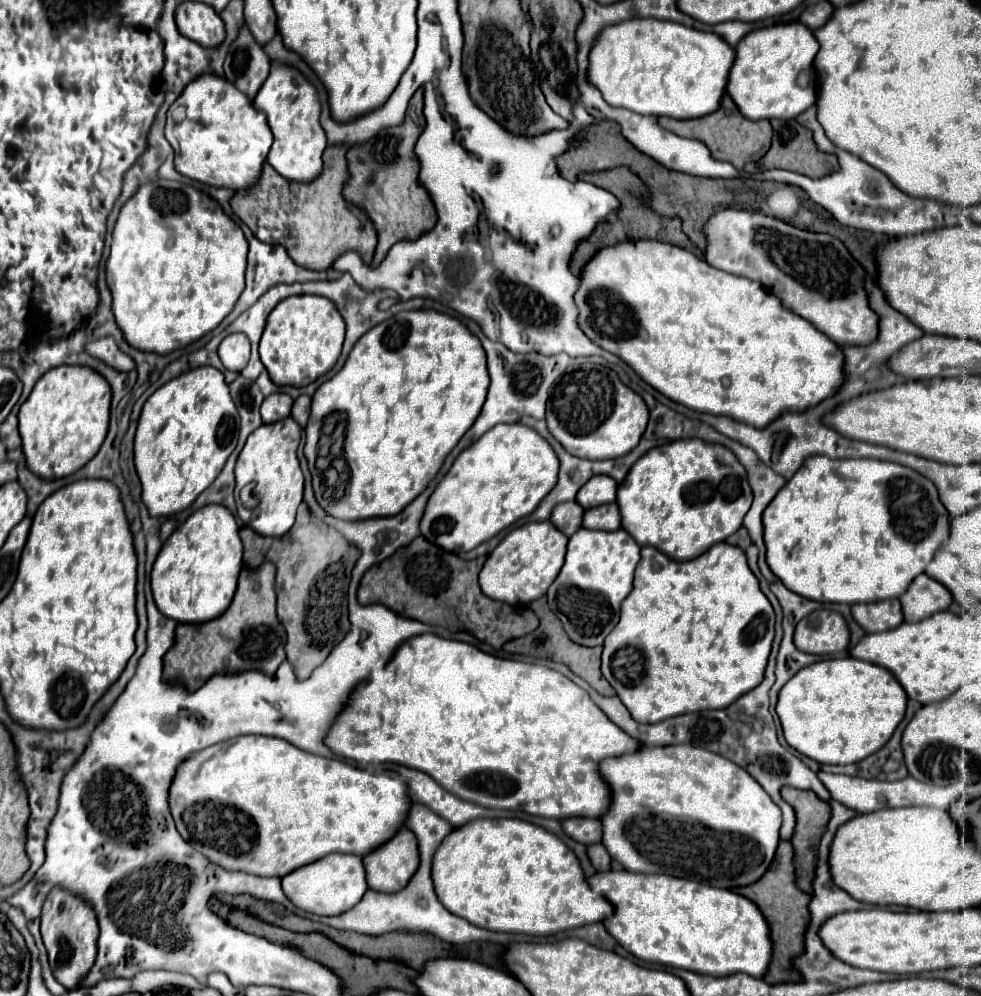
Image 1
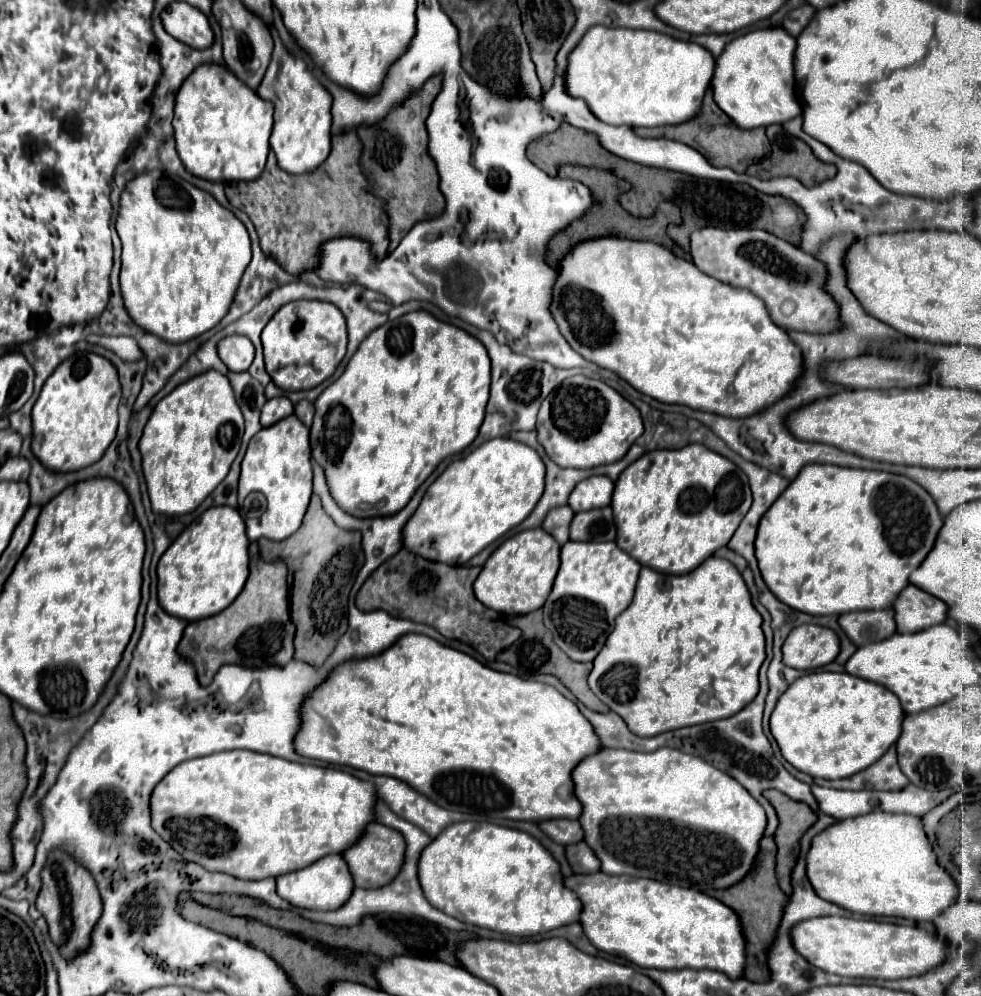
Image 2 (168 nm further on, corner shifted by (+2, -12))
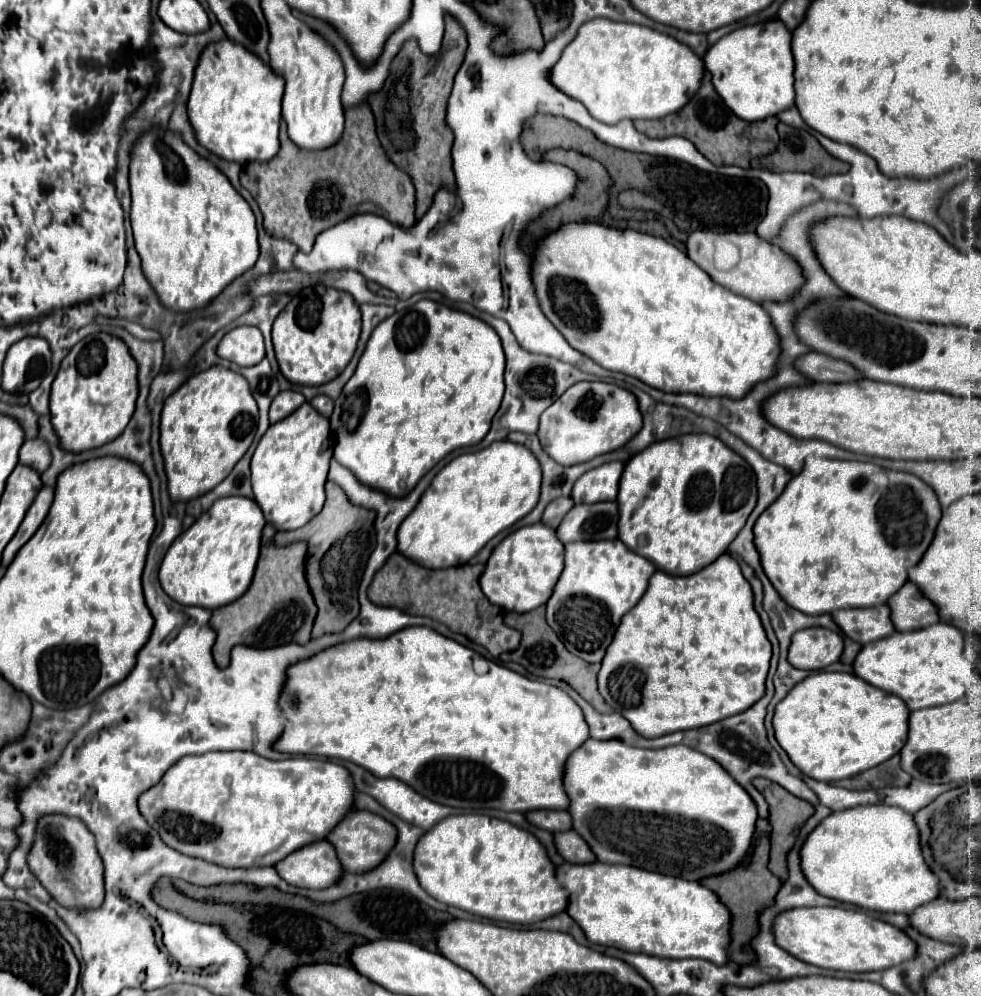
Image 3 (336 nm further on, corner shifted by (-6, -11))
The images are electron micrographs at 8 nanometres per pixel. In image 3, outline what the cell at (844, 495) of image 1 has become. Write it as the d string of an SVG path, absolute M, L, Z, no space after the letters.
M809 457L805 461L803 471L789 481L789 485L785 487L781 497L769 509L765 509L763 515L757 519L757 523L753 527L757 551L761 555L765 575L769 577L769 581L777 589L777 593L781 591L781 597L785 599L785 603L789 603L791 607L797 607L799 611L805 611L807 615L823 615L823 613L831 613L831 611L839 611L839 609L851 609L851 607L877 607L877 605L887 603L889 597L895 595L907 583L909 571L921 561L921 557L929 549L943 511L941 511L941 505L939 505L935 491L927 483L917 479L915 475L889 471L889 469L879 469L879 473L881 473L881 477L873 475L873 463Z

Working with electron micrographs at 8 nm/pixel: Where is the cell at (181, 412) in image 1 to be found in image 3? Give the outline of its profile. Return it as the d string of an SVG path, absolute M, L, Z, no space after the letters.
M221 365L189 377L161 411L161 455L171 501L191 501L219 485L245 455L257 429L257 403L247 381Z

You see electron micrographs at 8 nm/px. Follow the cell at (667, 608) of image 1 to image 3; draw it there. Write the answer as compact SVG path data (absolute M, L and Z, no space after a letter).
M721 555L709 567L705 567L705 569L693 573L693 575L687 575L687 577L673 577L673 575L667 575L663 571L655 571L651 575L645 595L621 619L621 625L617 627L611 645L607 647L607 653L605 653L605 659L601 663L601 671L599 671L599 677L597 677L599 679L599 693L617 713L621 713L633 725L633 729L639 735L651 739L651 737L661 737L665 733L675 733L675 731L685 731L685 729L697 729L701 725L711 725L711 723L717 723L725 717L731 717L735 713L747 711L757 699L761 699L761 695L765 695L765 677L767 677L767 671L769 671L769 659L771 659L771 643L765 635L765 629L761 625L761 619L759 619L757 611L753 609L751 585L743 577L737 561L731 559L729 555Z

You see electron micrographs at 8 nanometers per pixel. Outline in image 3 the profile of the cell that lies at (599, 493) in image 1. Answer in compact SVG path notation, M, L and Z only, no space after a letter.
M605 463L597 469L581 475L573 487L575 503L599 503L599 501L615 501L619 479L623 473L621 463Z

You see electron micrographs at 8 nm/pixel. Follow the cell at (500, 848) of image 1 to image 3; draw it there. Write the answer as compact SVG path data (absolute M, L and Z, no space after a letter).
M451 815L439 821L419 839L413 867L431 897L493 921L531 925L563 913L569 905L569 893L559 885L555 865L539 839L487 815Z

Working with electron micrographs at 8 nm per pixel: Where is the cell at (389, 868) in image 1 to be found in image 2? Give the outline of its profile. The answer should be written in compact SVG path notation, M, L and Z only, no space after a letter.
M371 822L365 828L365 832L361 834L361 838L355 844L351 844L341 856L345 858L345 862L349 866L349 872L353 876L355 886L359 886L359 888L381 888L389 880L393 880L393 876L397 876L397 872L403 864L403 854L405 854L403 836L389 826L383 826L379 822Z

